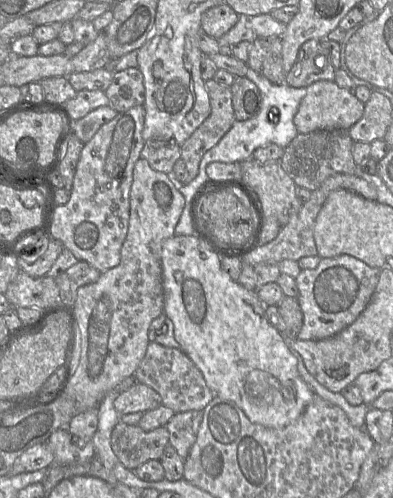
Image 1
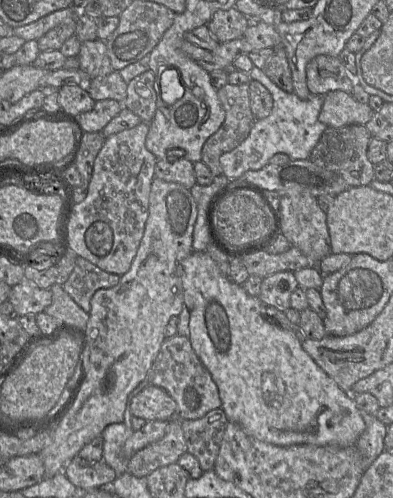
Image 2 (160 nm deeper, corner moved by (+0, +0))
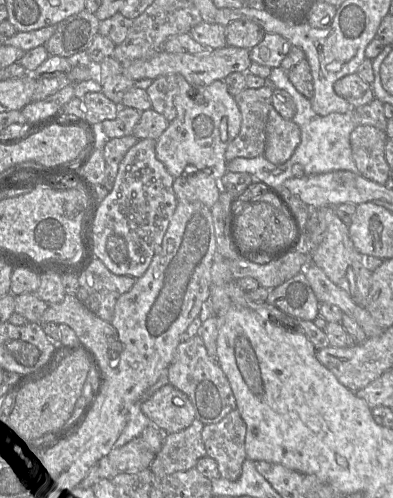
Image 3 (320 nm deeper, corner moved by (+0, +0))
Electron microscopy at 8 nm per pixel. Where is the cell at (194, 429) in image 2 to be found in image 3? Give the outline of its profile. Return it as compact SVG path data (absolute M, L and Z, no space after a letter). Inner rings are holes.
M235 409L221 421L204 425L202 440L206 456L215 460L220 476L230 481L239 479L244 461L246 424Z

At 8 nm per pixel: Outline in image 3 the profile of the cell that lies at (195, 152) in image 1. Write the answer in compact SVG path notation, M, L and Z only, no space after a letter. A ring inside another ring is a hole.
M270 86L245 88L234 96L241 112L241 127L226 151L227 163L236 157L256 158L263 156L266 145L266 123L272 107Z

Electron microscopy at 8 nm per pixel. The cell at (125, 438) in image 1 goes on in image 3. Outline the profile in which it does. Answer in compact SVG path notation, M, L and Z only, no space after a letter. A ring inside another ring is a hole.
M199 420L176 433L165 434L163 444L149 466L156 477L162 479L175 472L195 468L199 459L206 456L202 440L204 424Z

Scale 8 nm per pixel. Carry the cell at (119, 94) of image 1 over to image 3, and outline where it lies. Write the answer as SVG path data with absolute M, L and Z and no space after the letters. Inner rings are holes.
M170 74L152 80L146 92L151 101L151 109L162 114L167 120L172 121L176 116L174 96L178 89L178 78L180 74Z

